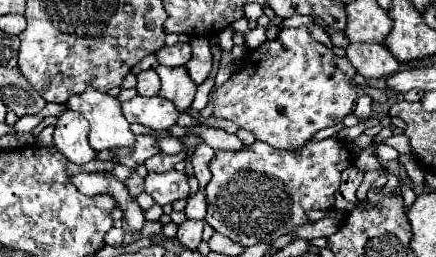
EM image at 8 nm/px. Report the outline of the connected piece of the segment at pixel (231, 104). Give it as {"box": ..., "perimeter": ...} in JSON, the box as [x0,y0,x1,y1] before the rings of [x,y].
{"box":[211,27,357,149],"perimeter":[[[307,27],[281,29],[279,37],[265,41],[247,55],[241,71],[219,87],[211,97],[213,115],[235,121],[241,129],[253,131],[257,141],[277,149],[299,149],[315,131],[337,125],[351,113],[357,101],[357,87],[335,65],[331,47],[313,39]]]}

